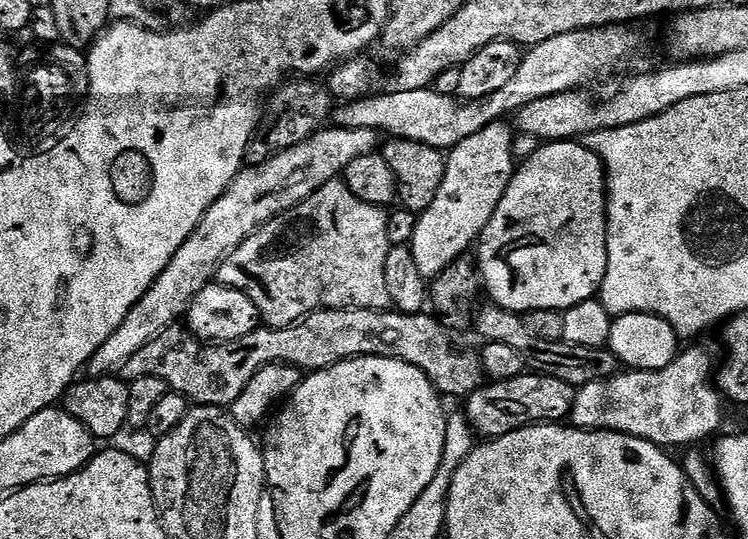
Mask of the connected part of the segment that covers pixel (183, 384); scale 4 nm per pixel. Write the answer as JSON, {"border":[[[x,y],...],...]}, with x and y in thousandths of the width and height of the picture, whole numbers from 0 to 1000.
{"border":[[[483,571],[417,579],[405,597],[397,597],[389,609],[348,605],[342,614],[329,620],[329,627],[318,627],[301,638],[275,638],[263,623],[258,623],[250,607],[231,605],[211,620],[211,627],[206,627],[195,642],[190,642],[190,649],[184,649],[179,664],[174,664],[158,685],[158,698],[167,709],[184,701],[217,701],[217,709],[222,709],[229,725],[247,735],[258,751],[303,759],[318,738],[318,731],[324,731],[324,724],[334,716],[334,701],[340,701],[345,686],[362,675],[382,675],[416,694],[456,675],[460,668],[475,668],[477,660],[515,660],[564,686],[564,694],[570,694],[570,701],[582,716],[590,737],[624,738],[636,722],[647,718],[647,683],[642,677],[640,659],[635,651],[624,653],[623,647],[614,646],[604,633],[604,623],[606,618],[578,583],[541,586],[539,579],[528,575],[496,579]]]}

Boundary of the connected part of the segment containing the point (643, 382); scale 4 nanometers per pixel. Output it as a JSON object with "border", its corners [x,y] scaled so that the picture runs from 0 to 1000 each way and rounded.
{"border":[[[918,646],[896,679],[878,690],[830,686],[816,701],[771,720],[763,792],[783,801],[830,801],[881,824],[889,835],[913,824],[930,827],[945,809],[956,811],[964,800],[969,744],[955,711],[952,660],[941,646]]]}

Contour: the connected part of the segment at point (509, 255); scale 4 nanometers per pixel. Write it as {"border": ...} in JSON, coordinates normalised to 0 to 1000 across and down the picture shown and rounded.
{"border":[[[739,260],[721,269],[722,275],[701,306],[691,310],[684,321],[682,345],[676,345],[676,360],[671,375],[660,390],[655,412],[647,423],[639,447],[642,475],[639,473],[639,503],[644,514],[646,532],[650,542],[658,547],[656,562],[659,566],[675,571],[678,579],[699,583],[709,575],[741,575],[742,579],[758,575],[754,579],[754,596],[751,597],[751,620],[758,638],[767,642],[789,642],[790,646],[806,646],[816,627],[820,586],[802,566],[801,555],[793,553],[801,544],[802,527],[810,508],[810,486],[813,484],[813,338],[807,325],[807,304],[783,269],[770,260]]]}

